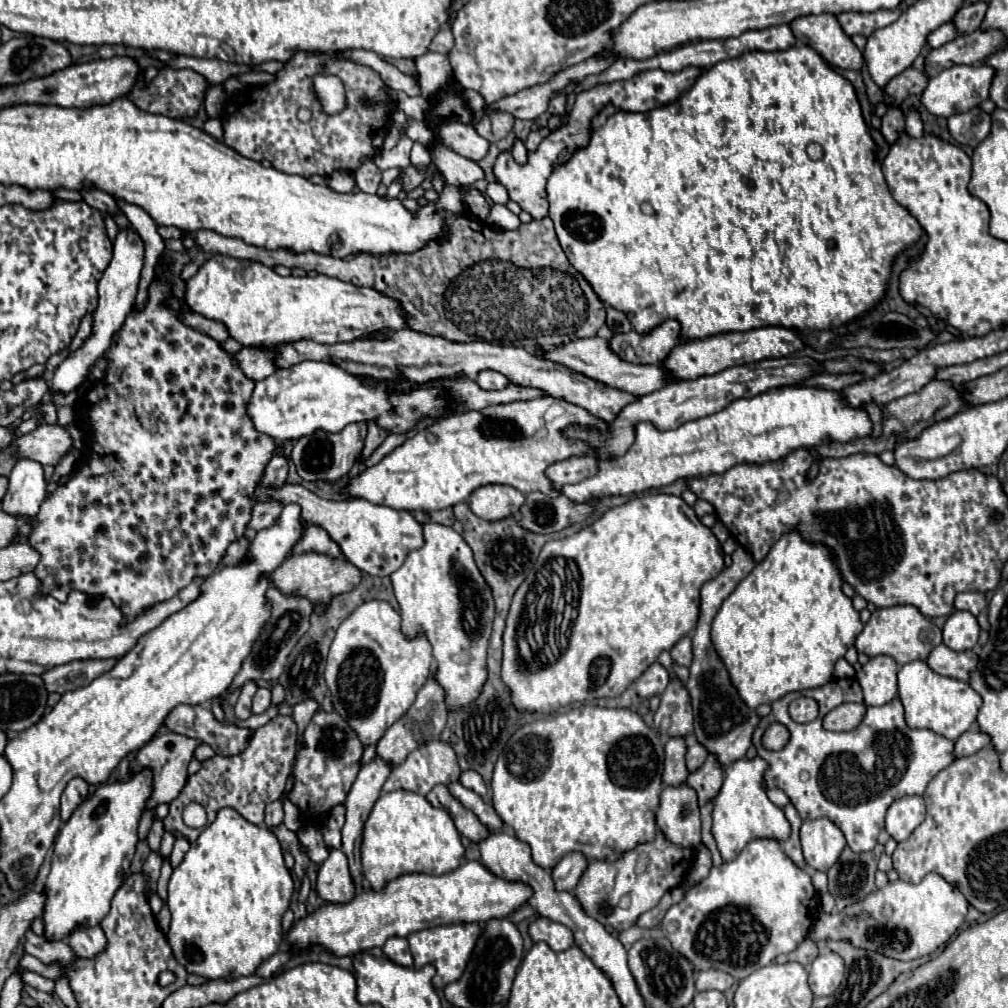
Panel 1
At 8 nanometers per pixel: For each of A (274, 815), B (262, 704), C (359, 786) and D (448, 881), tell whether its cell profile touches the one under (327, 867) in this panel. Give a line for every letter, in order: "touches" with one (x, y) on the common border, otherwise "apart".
A: apart
B: apart
C: touches (349, 869)
D: touches (343, 903)

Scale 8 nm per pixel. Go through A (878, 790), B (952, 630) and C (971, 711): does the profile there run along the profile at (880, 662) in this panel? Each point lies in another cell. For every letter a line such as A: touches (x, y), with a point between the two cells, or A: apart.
A: touches (861, 688)
B: apart
C: touches (897, 681)

